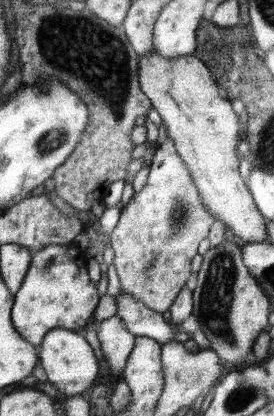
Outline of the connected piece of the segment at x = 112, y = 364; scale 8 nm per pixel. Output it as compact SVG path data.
M114 315L100 323L97 337L109 369L112 373L120 373L134 347L134 334L126 329L120 317Z

